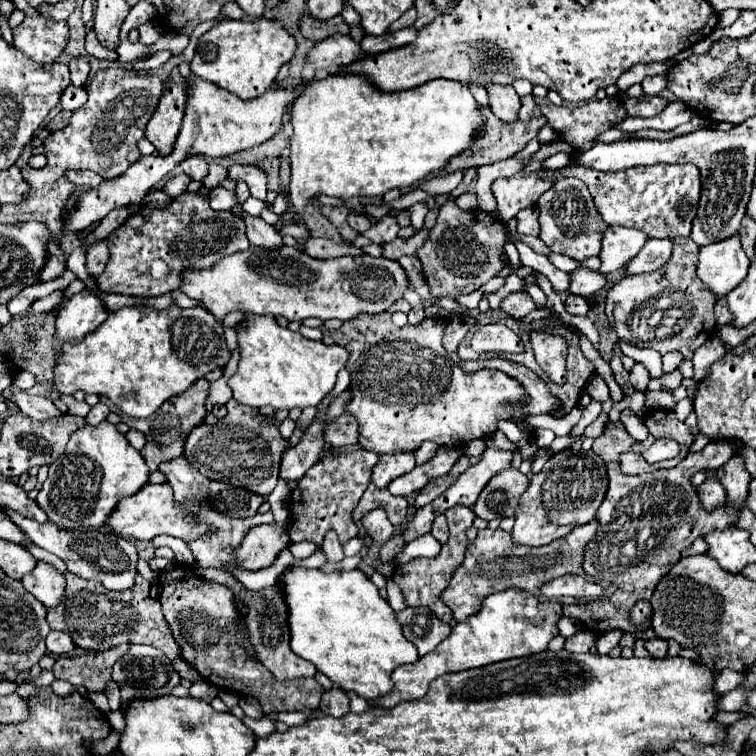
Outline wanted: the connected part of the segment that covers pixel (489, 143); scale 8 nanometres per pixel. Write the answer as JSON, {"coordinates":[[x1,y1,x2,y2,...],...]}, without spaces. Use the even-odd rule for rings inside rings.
{"coordinates":[[523,96,521,98,521,110,515,122,507,124,503,120,499,120,489,106,481,106,481,116,485,120,485,130,481,132,481,138,473,142,473,148,469,148,467,152,461,152,457,156,453,156,453,160,449,160,449,164,445,164,445,172,457,172,457,170,467,170,471,166,485,166,485,164,493,164,505,158,515,156,519,150,523,150,523,146,537,136,539,128,545,124,545,116,541,116,541,112,537,112,537,104,533,100,533,96]]}

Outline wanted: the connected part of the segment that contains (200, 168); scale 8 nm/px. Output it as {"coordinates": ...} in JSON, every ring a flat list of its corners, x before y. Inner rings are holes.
{"coordinates":[[189,156,181,162,181,168,185,174,189,174,193,180,203,180,207,174,207,162,201,156]]}

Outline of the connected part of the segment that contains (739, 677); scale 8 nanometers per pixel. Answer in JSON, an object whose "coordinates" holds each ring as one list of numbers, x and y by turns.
{"coordinates":[[724,669,717,675,714,689,720,694,735,689,745,679,745,671,736,672,730,669]]}

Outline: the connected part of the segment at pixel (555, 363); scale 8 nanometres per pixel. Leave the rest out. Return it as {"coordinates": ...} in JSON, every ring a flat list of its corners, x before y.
{"coordinates":[[533,332,531,344,533,344,535,360,541,366,541,370,545,374,559,374,559,376,549,376,549,380,559,386,565,384,565,376,567,376,565,374,565,356,567,356,565,338]]}

